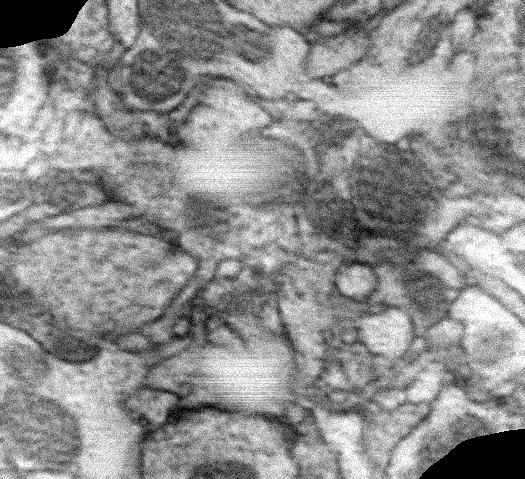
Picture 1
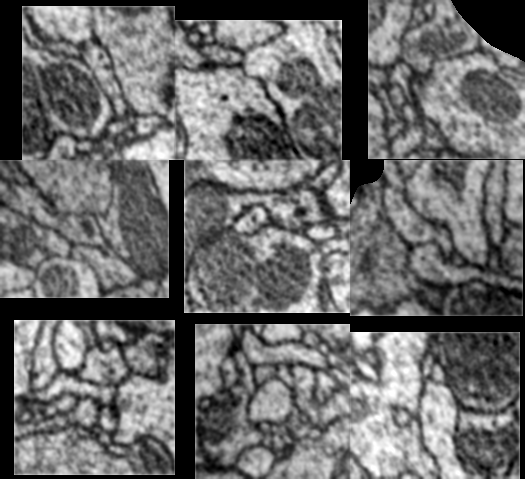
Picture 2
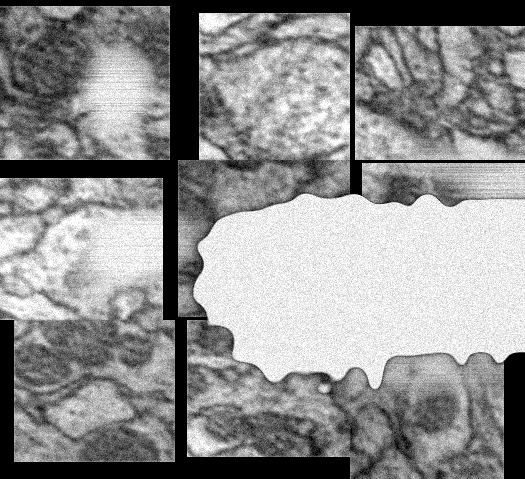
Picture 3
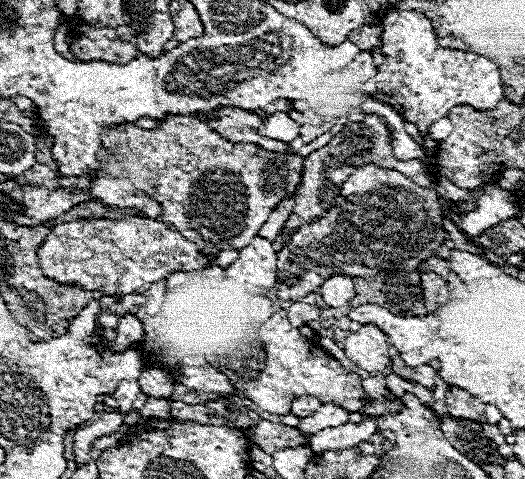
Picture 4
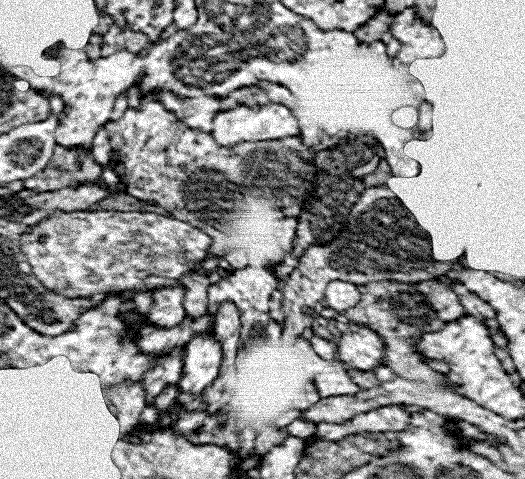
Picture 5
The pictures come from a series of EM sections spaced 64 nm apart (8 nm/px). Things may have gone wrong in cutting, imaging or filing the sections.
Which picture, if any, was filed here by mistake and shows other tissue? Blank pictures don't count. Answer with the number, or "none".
none

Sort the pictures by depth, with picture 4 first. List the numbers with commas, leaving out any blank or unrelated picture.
4, 5, 2, 1, 3

